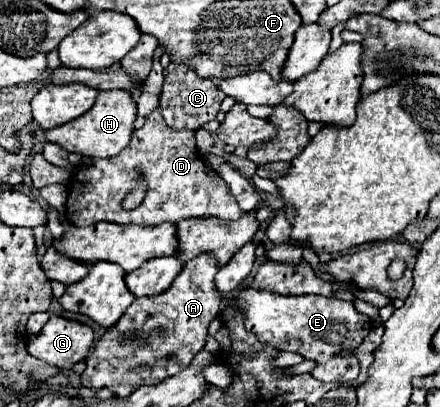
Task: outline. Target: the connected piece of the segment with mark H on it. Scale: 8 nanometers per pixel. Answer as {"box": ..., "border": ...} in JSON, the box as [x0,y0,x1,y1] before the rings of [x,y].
{"box":[45,90,137,158],"border":[[[107,90],[107,92],[99,92],[93,108],[87,114],[75,118],[73,122],[67,122],[65,126],[47,130],[45,138],[47,142],[59,144],[67,152],[75,152],[91,158],[109,158],[119,154],[129,144],[135,118],[137,118],[137,104],[131,98],[131,94],[125,90]]]}

